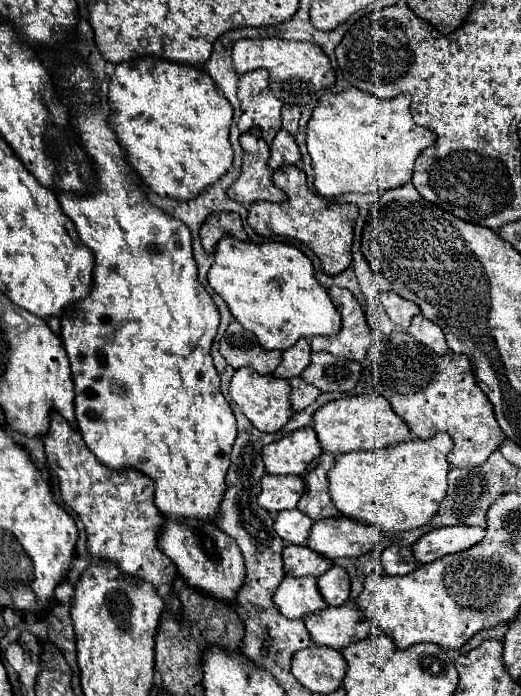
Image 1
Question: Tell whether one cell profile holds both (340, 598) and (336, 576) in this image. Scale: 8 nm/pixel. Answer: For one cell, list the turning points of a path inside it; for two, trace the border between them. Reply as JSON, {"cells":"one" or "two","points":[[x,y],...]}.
{"cells":"one","points":[[336,587]]}

